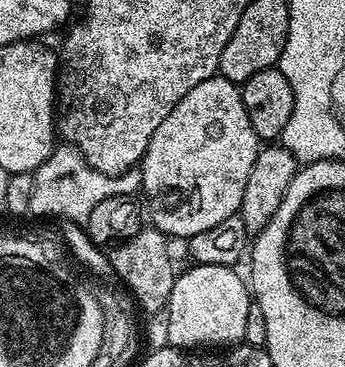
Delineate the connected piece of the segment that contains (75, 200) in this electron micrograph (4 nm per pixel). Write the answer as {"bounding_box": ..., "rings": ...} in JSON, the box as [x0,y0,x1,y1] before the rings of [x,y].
{"bounding_box":[29,143,142,224],"rings":[[[62,143],[52,150],[49,159],[39,165],[33,174],[34,190],[30,199],[29,214],[54,215],[67,222],[87,224],[94,207],[106,198],[117,196],[133,196],[142,187],[139,168],[128,169],[118,176],[108,176],[104,172],[95,171],[86,163],[81,153],[72,145]]]}

